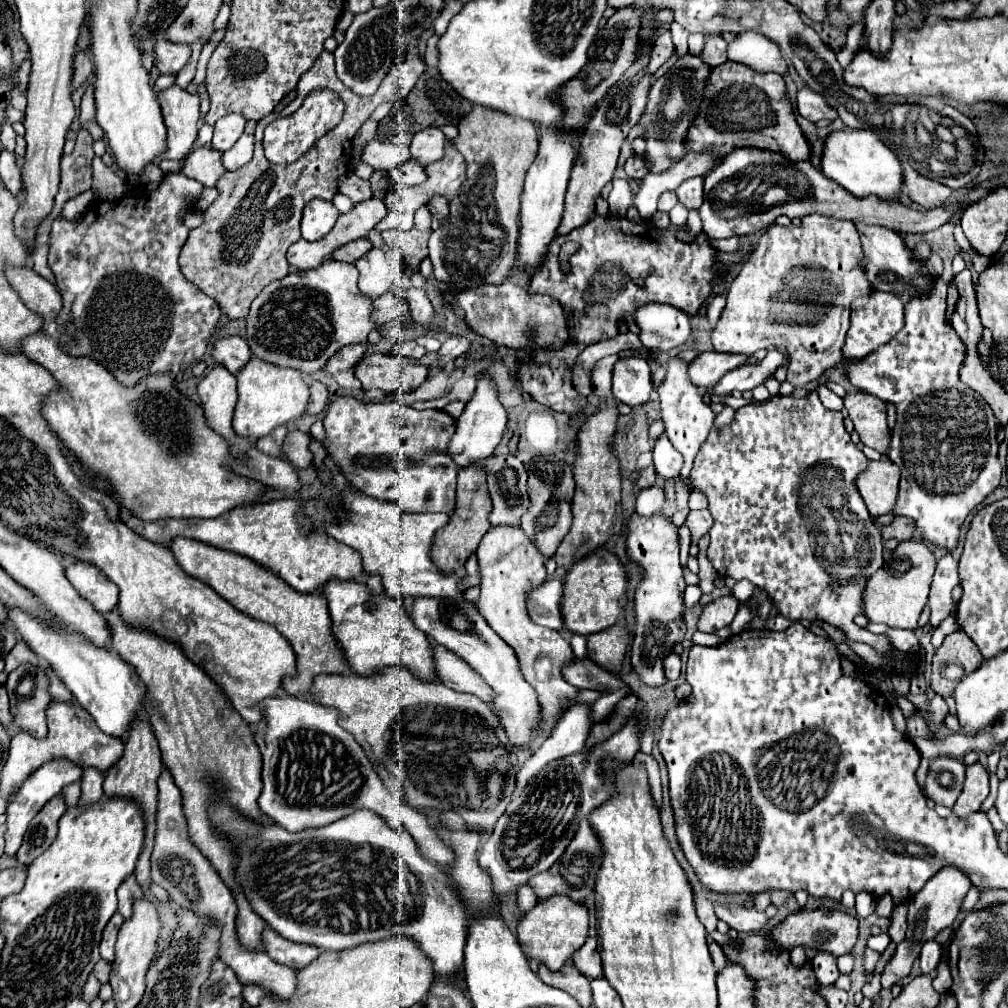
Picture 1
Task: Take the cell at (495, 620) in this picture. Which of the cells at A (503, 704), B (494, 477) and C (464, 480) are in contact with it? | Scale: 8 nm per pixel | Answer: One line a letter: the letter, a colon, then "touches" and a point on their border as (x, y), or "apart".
A: touches (515, 658)
B: touches (506, 525)
C: touches (482, 538)

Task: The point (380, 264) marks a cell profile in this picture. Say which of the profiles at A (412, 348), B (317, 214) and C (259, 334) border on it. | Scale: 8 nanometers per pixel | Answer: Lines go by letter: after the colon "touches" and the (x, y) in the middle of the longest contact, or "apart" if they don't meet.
A: apart
B: apart
C: touches (357, 285)

